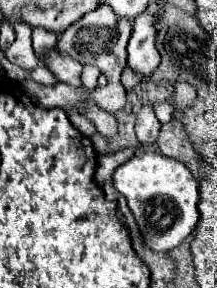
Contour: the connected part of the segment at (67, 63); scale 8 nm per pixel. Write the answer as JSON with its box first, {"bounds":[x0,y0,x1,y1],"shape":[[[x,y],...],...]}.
{"bounds":[46,50,82,86],"shape":[[[52,50],[48,56],[46,56],[46,64],[50,68],[50,72],[60,80],[60,82],[66,82],[70,86],[82,86],[80,82],[80,74],[82,74],[82,66],[72,60],[70,56],[64,56],[62,52],[58,50]]]}

